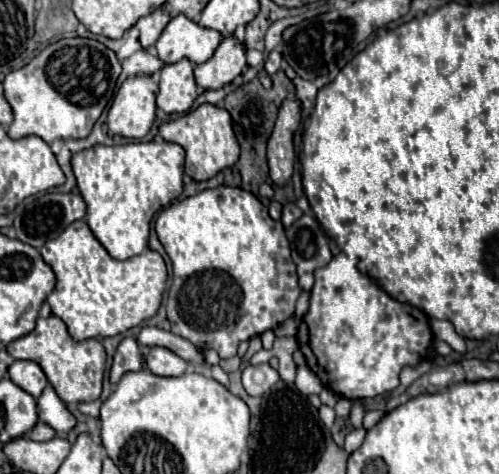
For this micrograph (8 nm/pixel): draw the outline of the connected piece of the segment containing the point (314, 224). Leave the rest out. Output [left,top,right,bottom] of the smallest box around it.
[286,215,332,291]

